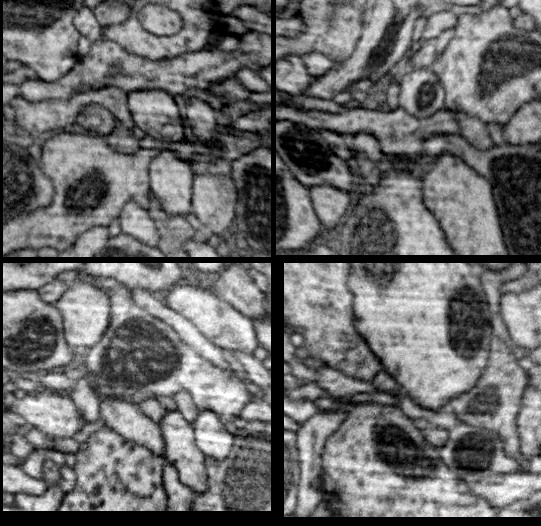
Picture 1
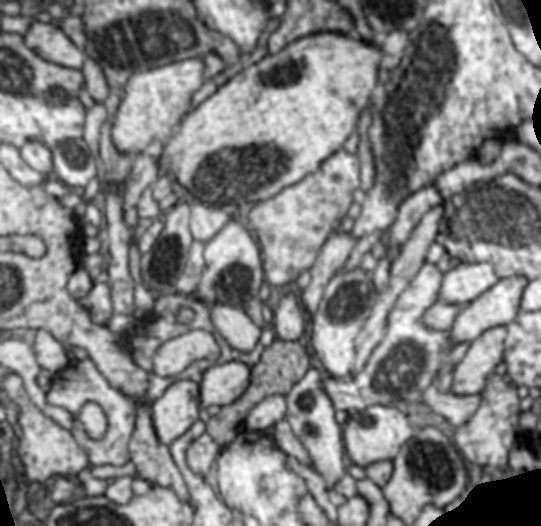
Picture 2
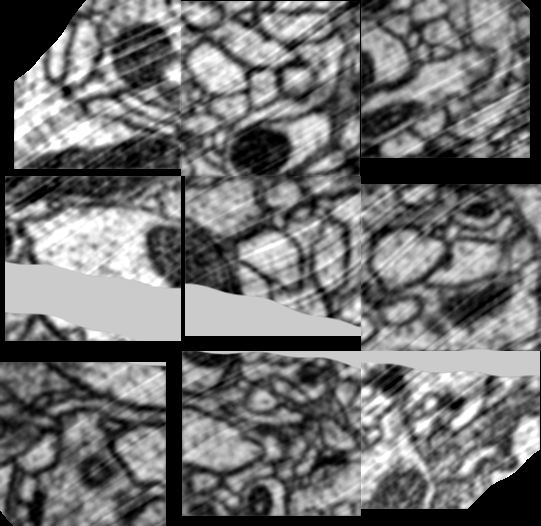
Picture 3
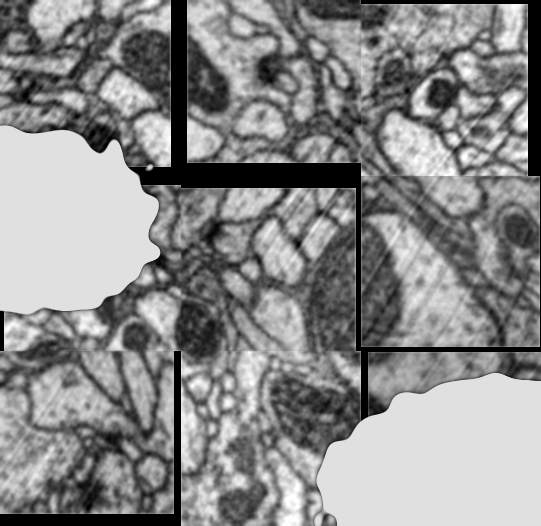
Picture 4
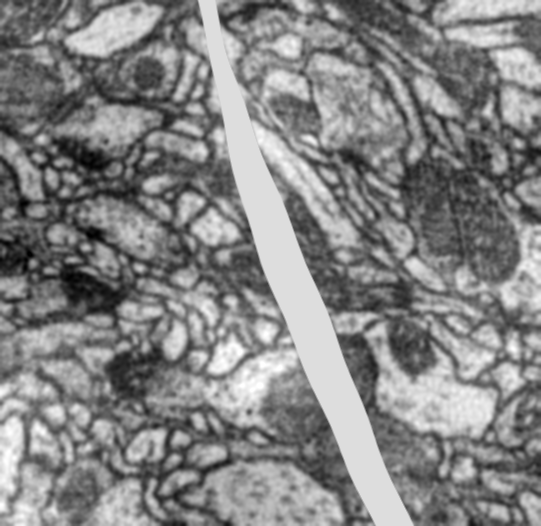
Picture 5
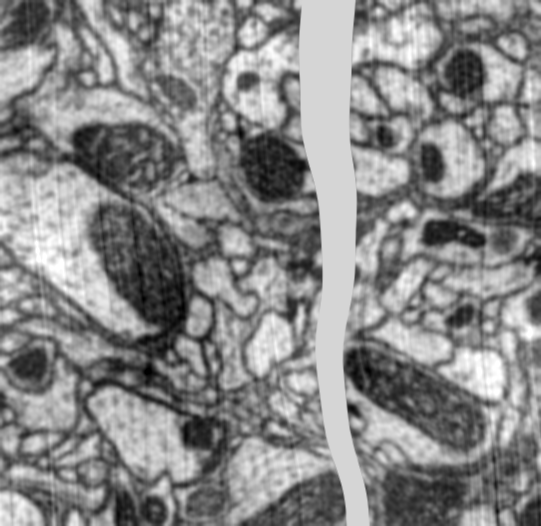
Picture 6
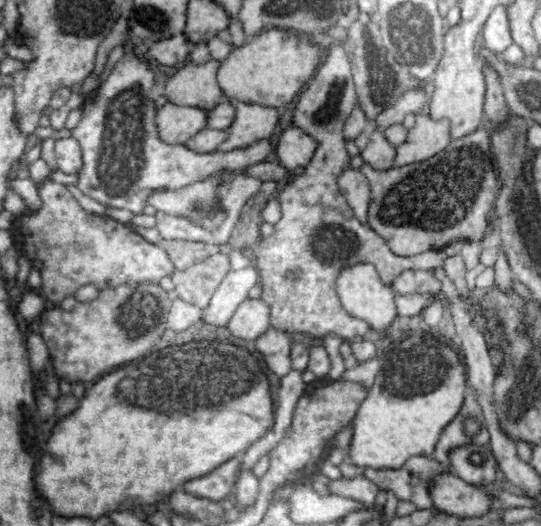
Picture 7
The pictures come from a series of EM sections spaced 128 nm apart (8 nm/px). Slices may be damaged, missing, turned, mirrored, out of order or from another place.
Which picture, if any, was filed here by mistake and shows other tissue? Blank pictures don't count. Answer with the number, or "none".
5

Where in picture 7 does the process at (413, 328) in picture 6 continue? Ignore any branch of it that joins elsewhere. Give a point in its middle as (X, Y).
(425, 139)

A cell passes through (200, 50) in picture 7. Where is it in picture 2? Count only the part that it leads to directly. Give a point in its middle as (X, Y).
(394, 525)

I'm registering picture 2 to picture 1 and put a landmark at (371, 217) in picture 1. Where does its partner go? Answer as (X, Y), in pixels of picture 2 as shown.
(194, 184)

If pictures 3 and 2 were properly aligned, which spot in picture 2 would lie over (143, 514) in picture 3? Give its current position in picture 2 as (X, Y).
(103, 58)

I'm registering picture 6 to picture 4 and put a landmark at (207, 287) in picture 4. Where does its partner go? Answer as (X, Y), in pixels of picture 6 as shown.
(281, 221)

